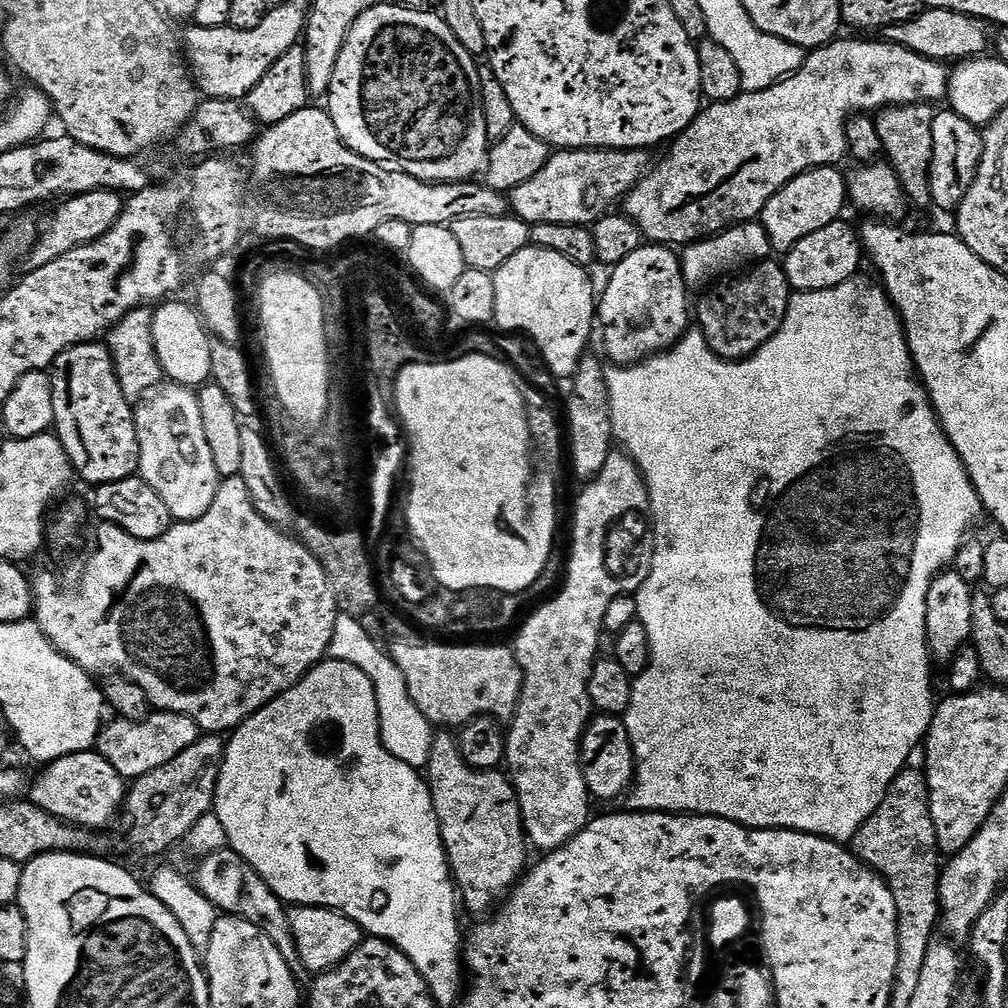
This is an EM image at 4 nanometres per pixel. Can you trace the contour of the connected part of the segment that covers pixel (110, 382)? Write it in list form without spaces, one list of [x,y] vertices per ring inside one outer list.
[[[103,343],[73,344],[50,369],[54,394],[54,434],[62,442],[73,473],[91,486],[117,484],[140,471],[136,413],[122,394],[112,355]]]

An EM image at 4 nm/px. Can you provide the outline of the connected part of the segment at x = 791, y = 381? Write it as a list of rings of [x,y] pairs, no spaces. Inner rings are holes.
[[[853,278],[821,292],[798,292],[788,301],[786,316],[782,326],[770,338],[770,342],[744,360],[722,360],[710,350],[706,338],[698,330],[689,330],[677,344],[667,352],[638,364],[612,366],[605,371],[604,385],[608,387],[608,405],[612,415],[612,434],[615,443],[640,467],[644,475],[644,485],[648,488],[650,505],[650,524],[654,529],[652,546],[652,565],[646,582],[634,593],[636,597],[636,618],[646,626],[646,638],[650,638],[650,662],[648,669],[632,681],[630,706],[622,719],[630,734],[630,742],[636,759],[636,778],[627,793],[627,807],[634,812],[670,812],[673,814],[691,814],[693,816],[717,816],[742,825],[743,828],[785,828],[787,832],[808,832],[811,836],[823,836],[826,840],[837,842],[855,841],[858,830],[878,810],[882,798],[890,790],[898,773],[903,772],[912,751],[921,747],[928,735],[932,721],[934,699],[932,700],[932,668],[928,645],[924,639],[924,619],[926,618],[926,594],[932,585],[932,579],[945,571],[955,561],[958,550],[964,544],[972,523],[985,515],[976,487],[968,477],[964,463],[958,458],[948,435],[942,430],[928,391],[918,379],[912,355],[908,349],[908,340],[904,337],[904,326],[896,307],[888,298],[888,293],[875,279],[860,280]]]

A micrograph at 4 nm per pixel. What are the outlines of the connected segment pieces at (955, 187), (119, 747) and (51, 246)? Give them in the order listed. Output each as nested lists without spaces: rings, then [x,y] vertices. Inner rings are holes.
[[[937,111],[934,118],[934,158],[930,162],[930,194],[937,209],[940,207],[948,214],[955,213],[962,198],[966,198],[970,186],[974,186],[983,153],[984,138],[977,125],[966,122],[966,118],[957,112]]]
[[[153,711],[145,720],[113,719],[113,724],[101,727],[95,744],[95,751],[100,753],[125,781],[136,780],[142,774],[150,774],[150,770],[158,770],[158,766],[166,766],[182,750],[194,746],[202,733],[189,716],[177,712]],[[109,726],[109,728],[108,728]]]
[[[98,190],[81,196],[67,197],[59,205],[61,208],[49,218],[48,225],[39,233],[35,246],[26,257],[27,267],[41,268],[46,266],[46,262],[54,262],[54,258],[62,258],[62,254],[70,254],[70,250],[78,246],[92,244],[98,238],[102,238],[124,213],[125,203],[125,197],[121,193],[110,190]]]

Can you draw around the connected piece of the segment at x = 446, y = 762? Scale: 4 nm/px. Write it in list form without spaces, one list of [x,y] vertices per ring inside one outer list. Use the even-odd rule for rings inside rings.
[[[448,730],[437,731],[432,737],[432,753],[428,759],[426,779],[428,789],[432,792],[444,853],[448,855],[448,866],[452,869],[452,879],[458,889],[459,899],[463,907],[465,904],[474,915],[483,917],[507,897],[526,871],[524,859],[529,849],[526,847],[524,820],[520,817],[516,788],[503,771],[483,772],[480,768],[471,768],[458,747],[457,737]]]

